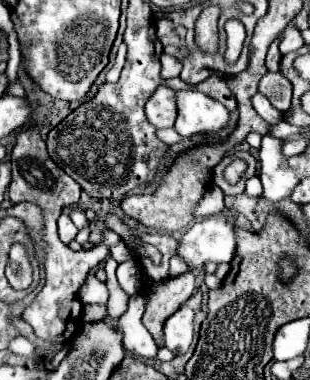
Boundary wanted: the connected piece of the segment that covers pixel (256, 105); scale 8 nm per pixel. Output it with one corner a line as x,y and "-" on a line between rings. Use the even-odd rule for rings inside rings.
256,93
252,100
252,106
255,111
269,124
276,125
280,123
282,118
282,113
274,108
269,100
261,93

